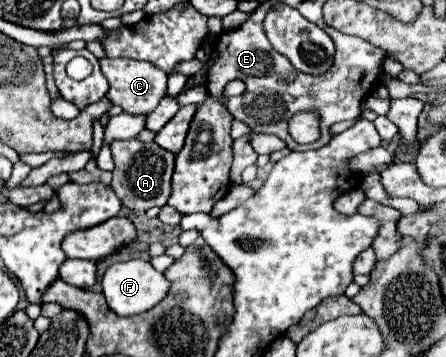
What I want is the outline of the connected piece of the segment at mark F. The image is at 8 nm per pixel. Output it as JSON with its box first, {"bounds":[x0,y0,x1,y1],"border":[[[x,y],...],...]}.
{"bounds":[102,258,170,316],"border":[[[140,258],[114,262],[112,266],[108,266],[108,270],[102,276],[102,290],[104,290],[106,302],[118,316],[132,316],[132,314],[150,310],[164,298],[168,288],[170,288],[170,282],[164,278],[164,274],[156,272],[148,260],[140,260]]]}

